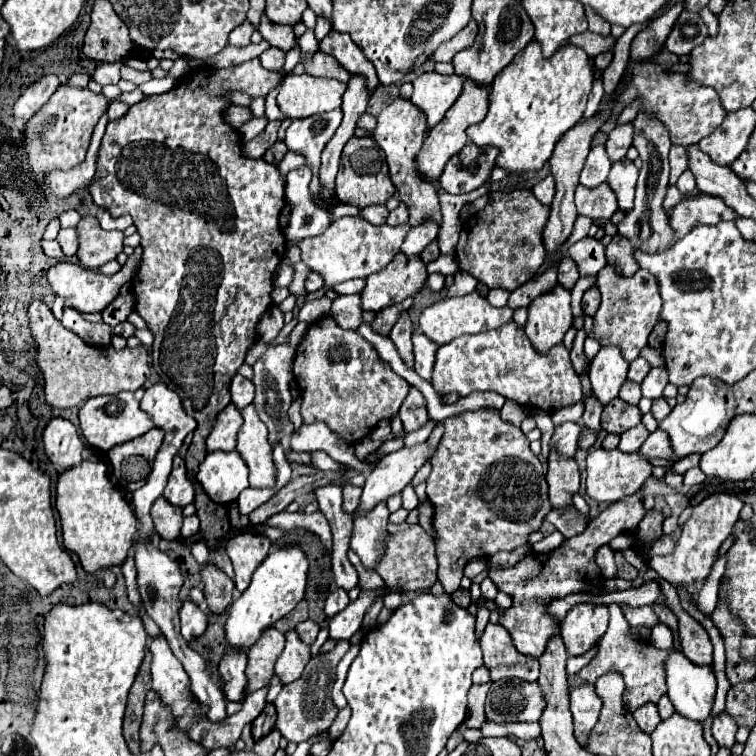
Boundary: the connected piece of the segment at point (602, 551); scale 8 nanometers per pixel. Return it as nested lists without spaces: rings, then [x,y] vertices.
[[[601,545],[597,549],[595,561],[601,567],[601,573],[603,573],[605,579],[613,579],[617,575],[617,567],[615,567],[615,559],[613,557],[615,557],[615,551],[609,545]]]

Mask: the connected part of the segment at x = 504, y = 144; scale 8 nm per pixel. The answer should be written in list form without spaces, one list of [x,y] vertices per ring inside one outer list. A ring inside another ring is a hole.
[[[531,41],[491,83],[489,113],[487,117],[467,129],[475,145],[499,147],[497,167],[505,171],[537,171],[541,169],[561,135],[581,121],[591,93],[593,69],[589,55],[575,47],[565,45],[549,59],[543,57],[541,45]]]

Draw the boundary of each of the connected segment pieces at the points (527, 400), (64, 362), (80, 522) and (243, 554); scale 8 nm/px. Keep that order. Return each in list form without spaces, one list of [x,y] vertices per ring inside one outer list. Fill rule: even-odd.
[[[515,321],[479,335],[461,335],[439,345],[431,385],[437,395],[457,393],[459,397],[471,391],[495,391],[505,399],[517,401],[527,409],[557,411],[581,401],[581,383],[575,373],[565,345],[555,345],[547,353],[537,353],[525,335],[525,329]]]
[[[33,301],[27,309],[29,331],[35,341],[35,365],[45,377],[45,399],[53,407],[75,407],[99,395],[115,395],[121,391],[135,393],[149,377],[149,353],[143,345],[115,349],[113,345],[97,347],[85,343],[59,319],[43,301]]]
[[[81,461],[79,465],[65,469],[57,479],[57,509],[61,515],[63,545],[79,555],[87,573],[125,561],[133,545],[137,521],[121,491],[109,481],[105,463]]]
[[[237,533],[225,543],[225,551],[235,567],[235,587],[245,591],[253,571],[267,557],[271,541],[259,533]]]

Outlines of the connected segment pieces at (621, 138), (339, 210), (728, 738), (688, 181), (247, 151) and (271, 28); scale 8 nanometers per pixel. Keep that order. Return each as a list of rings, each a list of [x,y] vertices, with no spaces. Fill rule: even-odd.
[[[623,123],[623,125],[617,125],[611,133],[609,133],[609,139],[605,143],[605,149],[611,157],[611,161],[621,161],[627,153],[627,149],[631,147],[631,141],[633,141],[633,125],[631,123]]]
[[[342,203],[332,208],[329,212],[332,213],[332,215],[334,215],[334,218],[336,217],[336,219],[343,216],[359,215],[359,209],[357,207]]]
[[[721,711],[719,715],[713,717],[711,733],[713,733],[713,737],[715,737],[715,741],[719,745],[733,747],[733,743],[735,743],[735,731],[737,731],[737,723],[735,723],[735,719],[729,713]]]
[[[687,169],[687,171],[679,177],[679,181],[677,181],[677,189],[679,189],[681,193],[691,193],[695,187],[697,187],[697,185],[695,185],[695,177],[693,177],[693,173]]]
[[[269,121],[267,127],[265,127],[265,131],[259,137],[255,137],[255,141],[251,141],[249,147],[247,147],[247,143],[243,145],[243,155],[251,157],[251,159],[263,157],[263,153],[277,141],[277,129],[279,129],[279,125],[281,125],[279,121]]]
[[[263,13],[261,23],[259,23],[259,33],[263,35],[263,39],[271,41],[273,47],[279,47],[283,51],[289,51],[295,45],[293,29],[287,25],[275,25],[273,21],[269,21],[269,17],[265,13]]]

